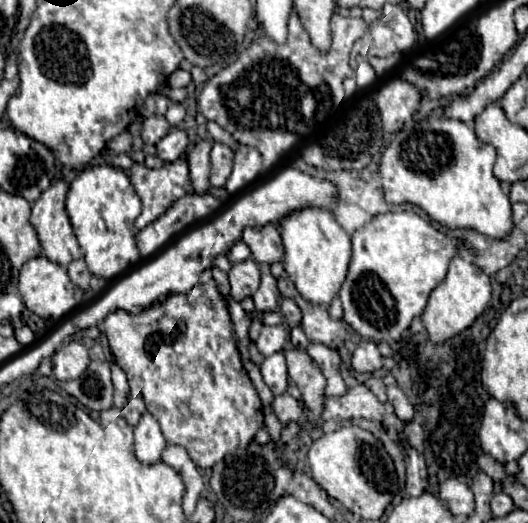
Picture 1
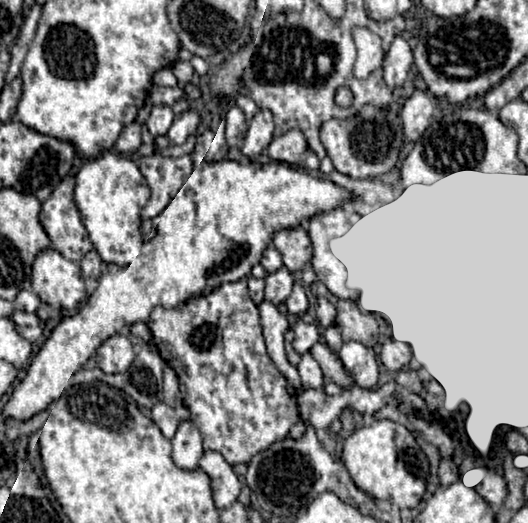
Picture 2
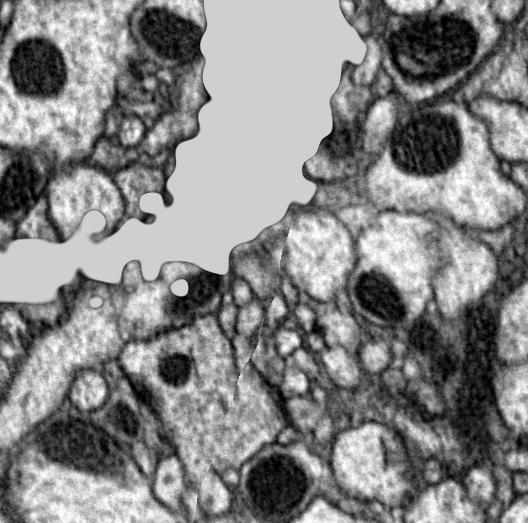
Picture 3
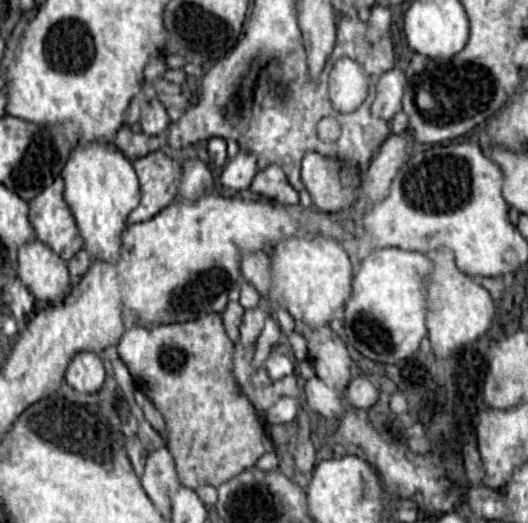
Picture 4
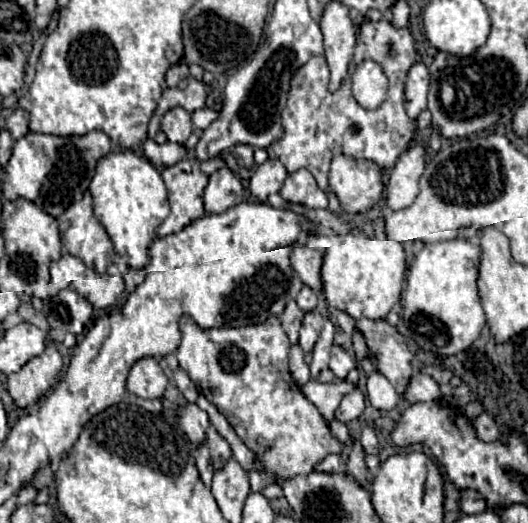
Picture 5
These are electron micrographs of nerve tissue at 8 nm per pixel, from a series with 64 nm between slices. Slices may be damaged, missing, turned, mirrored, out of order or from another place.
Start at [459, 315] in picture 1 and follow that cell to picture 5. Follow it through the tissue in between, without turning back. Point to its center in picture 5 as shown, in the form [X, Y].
[514, 297]

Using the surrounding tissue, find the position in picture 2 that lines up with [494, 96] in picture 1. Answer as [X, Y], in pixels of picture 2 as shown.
[518, 90]

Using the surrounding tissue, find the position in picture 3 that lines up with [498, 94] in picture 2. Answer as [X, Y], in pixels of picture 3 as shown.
[466, 89]

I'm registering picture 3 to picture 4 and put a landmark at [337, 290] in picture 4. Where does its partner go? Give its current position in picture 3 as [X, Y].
[338, 259]

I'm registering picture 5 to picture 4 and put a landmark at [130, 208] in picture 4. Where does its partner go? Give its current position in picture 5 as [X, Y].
[161, 219]

